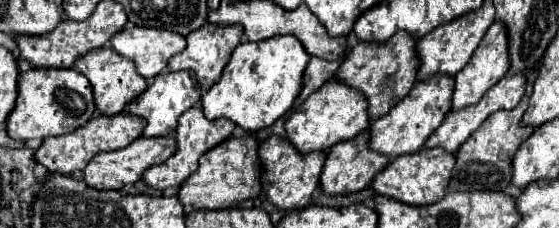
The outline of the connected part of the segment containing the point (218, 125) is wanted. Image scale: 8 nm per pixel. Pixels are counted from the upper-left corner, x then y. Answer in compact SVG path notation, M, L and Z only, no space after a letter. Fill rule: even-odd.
M192 108L188 112L184 112L180 116L178 128L176 128L176 140L178 140L178 152L174 156L170 156L164 164L152 166L150 170L146 170L144 180L150 188L158 188L158 190L166 190L166 188L180 188L184 184L184 180L198 170L198 160L204 152L208 152L210 148L218 146L220 142L224 142L226 138L232 136L234 130L234 122L226 120L226 118L218 118L218 120L208 120L202 112L202 108Z

